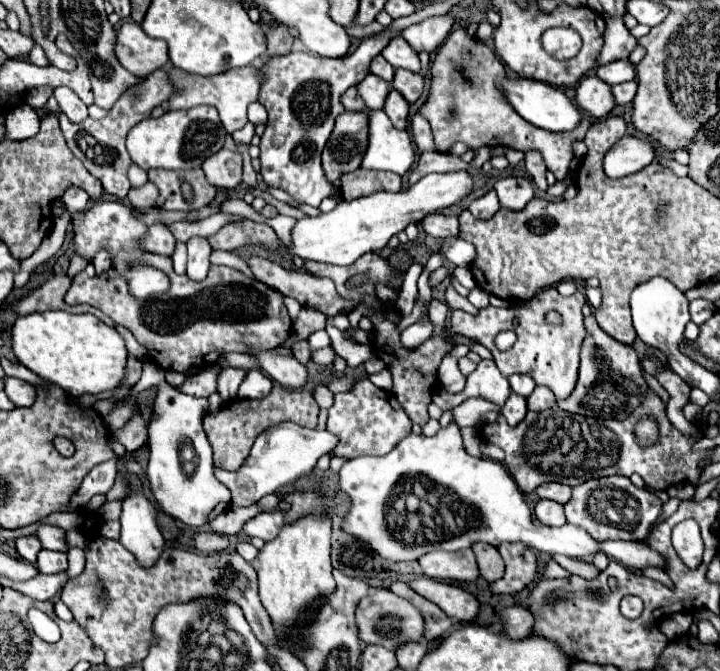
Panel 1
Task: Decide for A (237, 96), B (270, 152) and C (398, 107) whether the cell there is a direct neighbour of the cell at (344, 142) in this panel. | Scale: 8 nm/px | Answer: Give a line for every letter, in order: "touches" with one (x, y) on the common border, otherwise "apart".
A: apart
B: touches (323, 149)
C: apart

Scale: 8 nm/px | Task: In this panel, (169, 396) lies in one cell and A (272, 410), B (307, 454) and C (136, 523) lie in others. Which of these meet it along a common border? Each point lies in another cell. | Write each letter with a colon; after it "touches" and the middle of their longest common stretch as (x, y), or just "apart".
A: touches (207, 439)
B: touches (223, 484)
C: touches (153, 500)

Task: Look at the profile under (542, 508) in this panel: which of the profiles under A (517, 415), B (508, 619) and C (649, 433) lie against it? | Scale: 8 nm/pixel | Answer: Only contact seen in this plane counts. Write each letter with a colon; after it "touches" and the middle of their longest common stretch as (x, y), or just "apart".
A: apart
B: apart
C: apart

